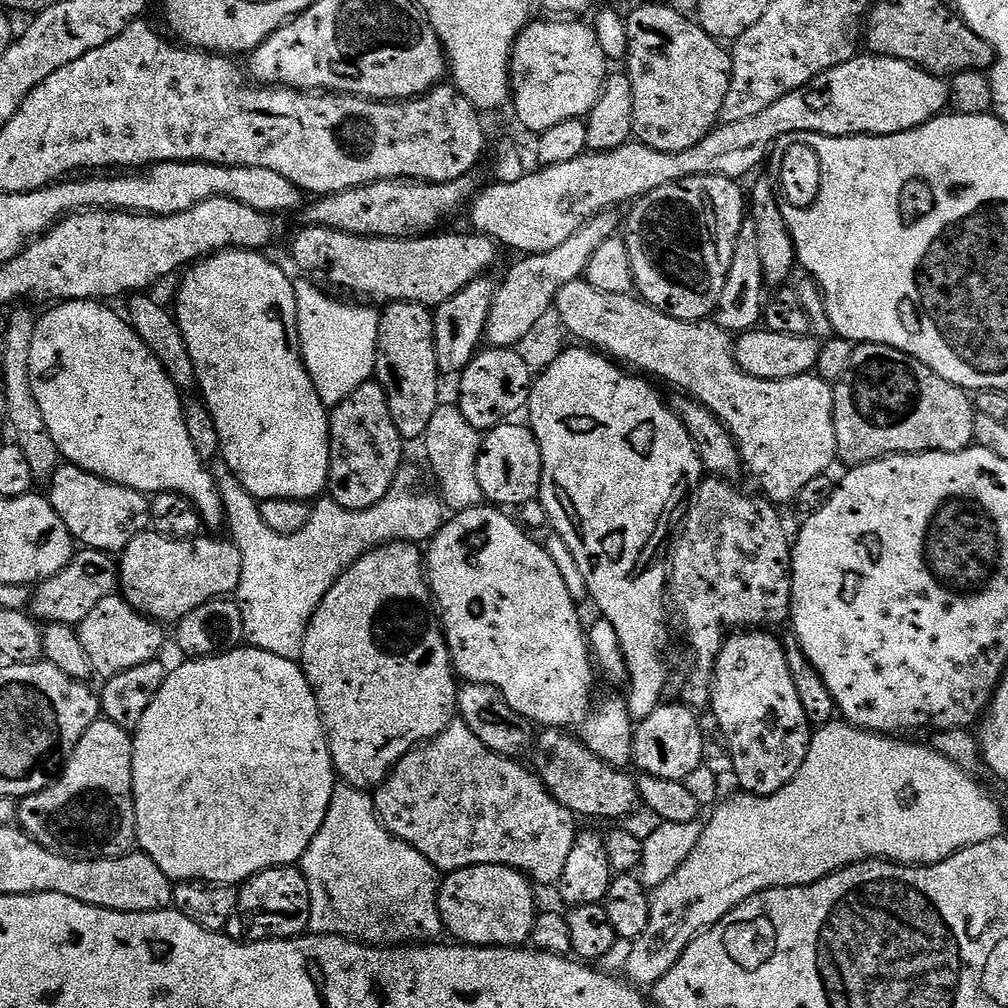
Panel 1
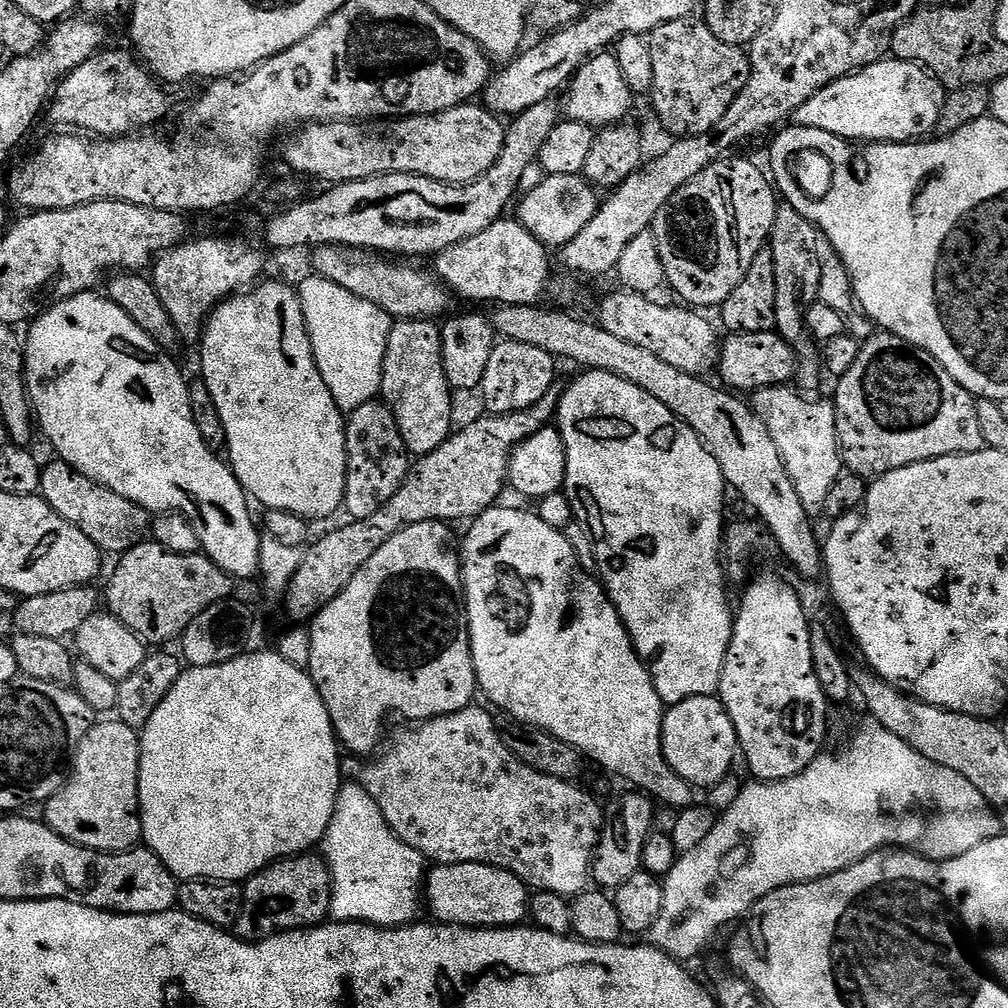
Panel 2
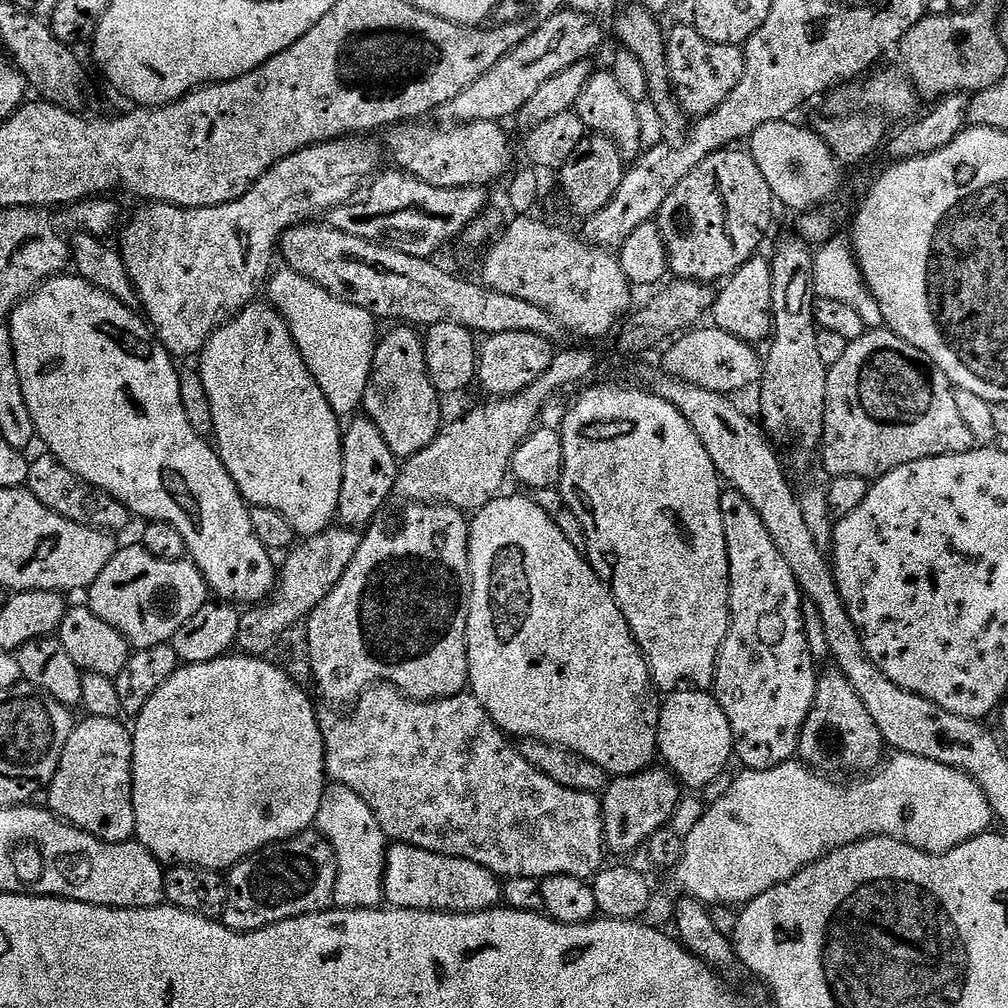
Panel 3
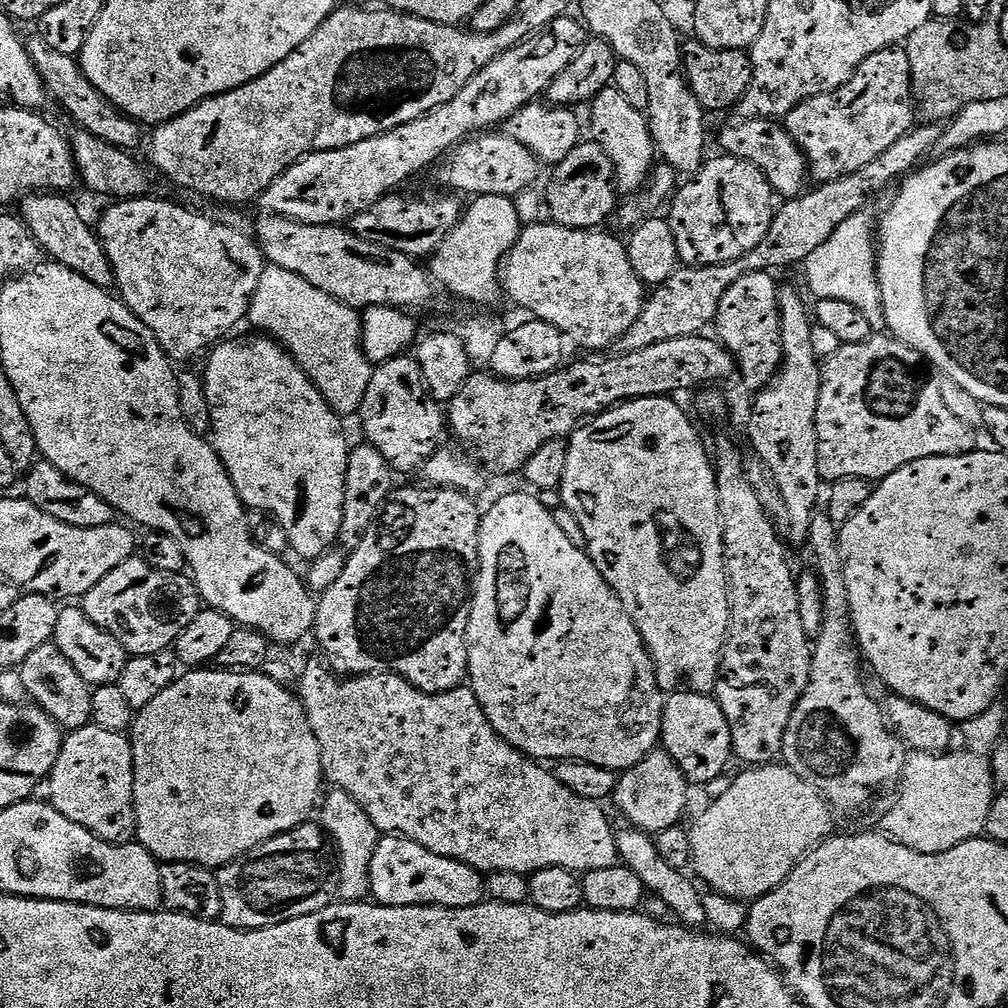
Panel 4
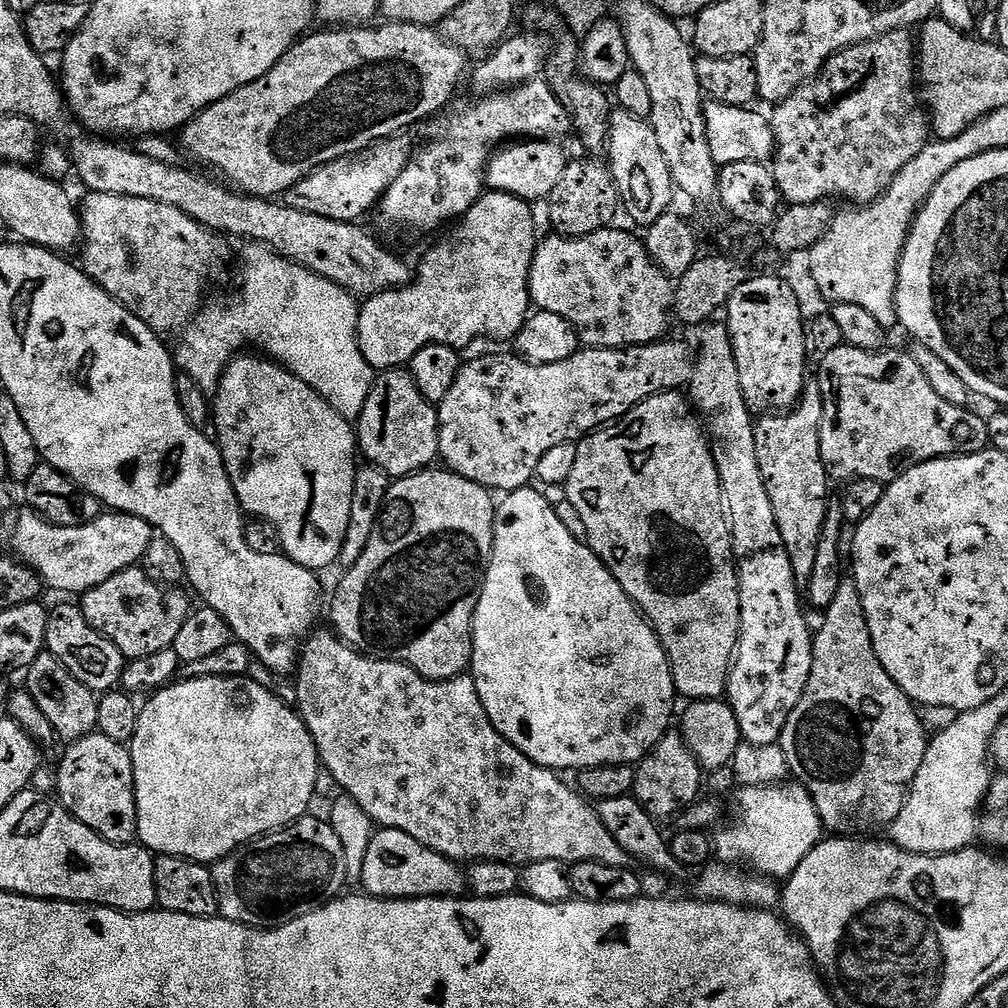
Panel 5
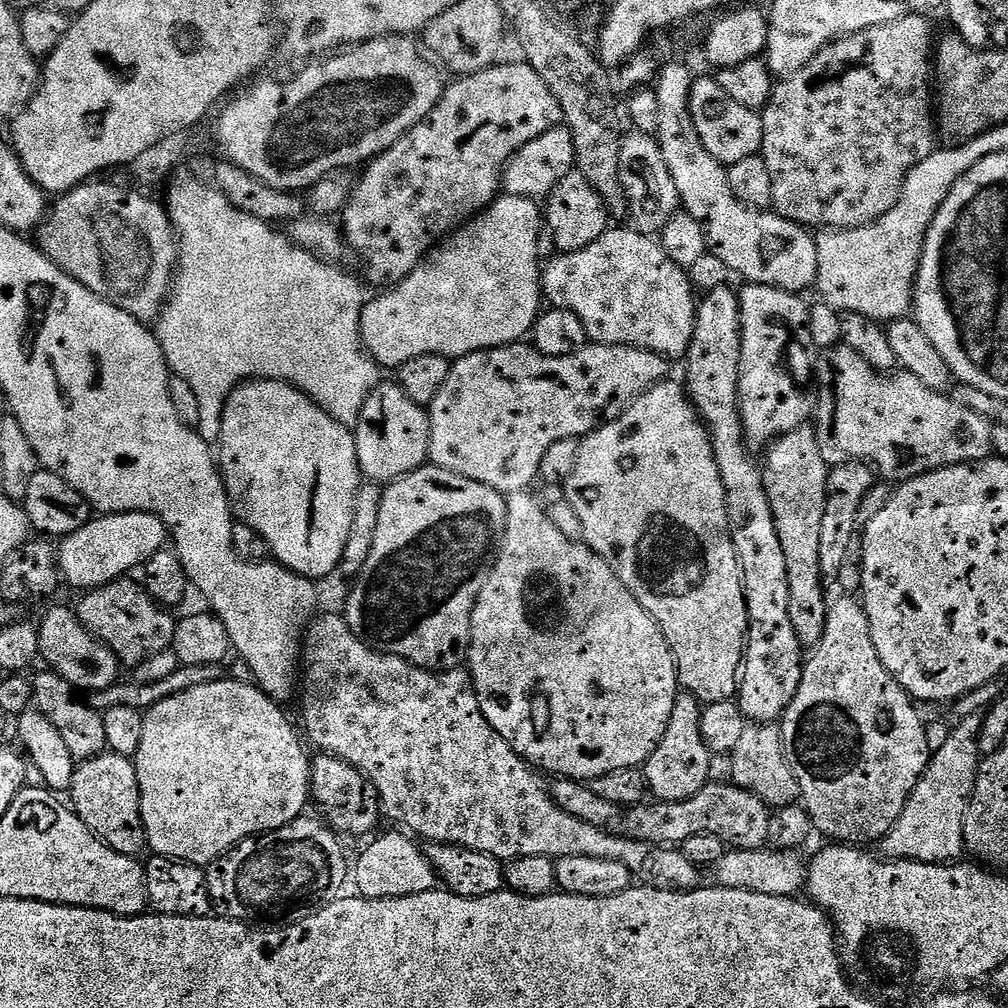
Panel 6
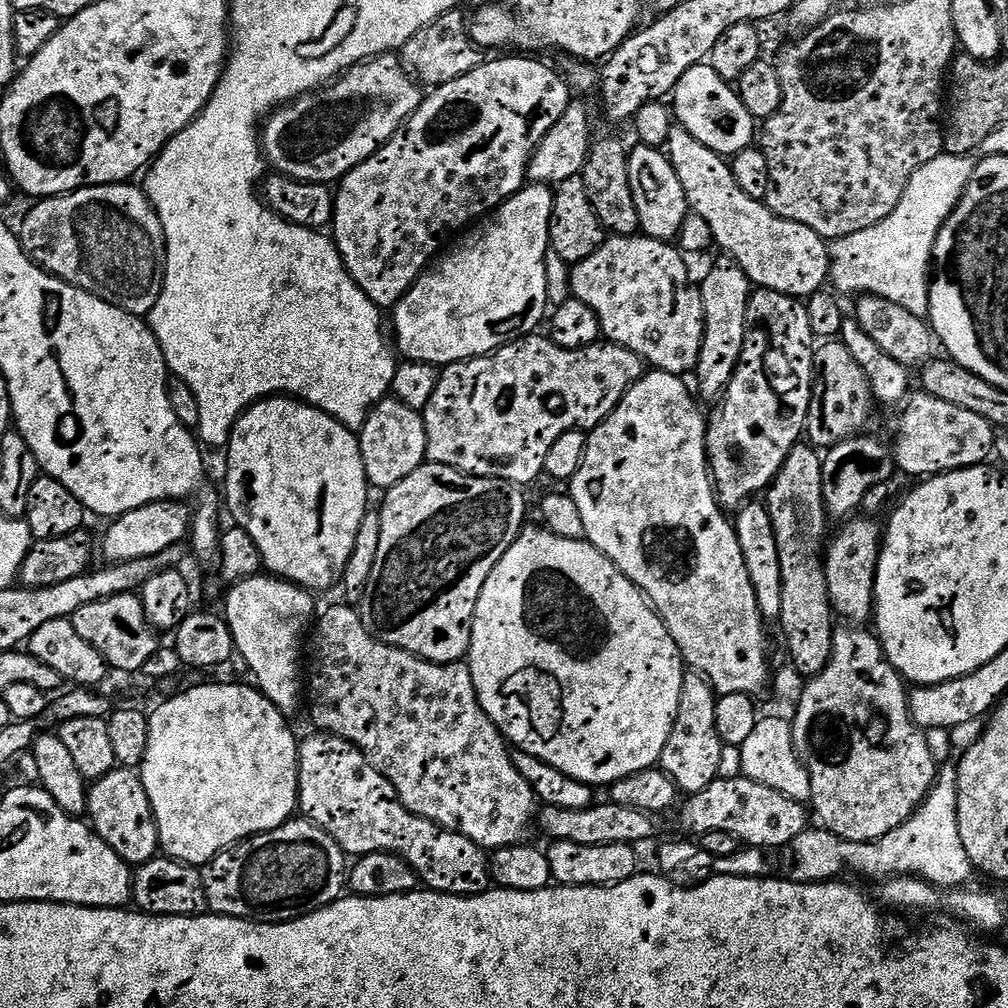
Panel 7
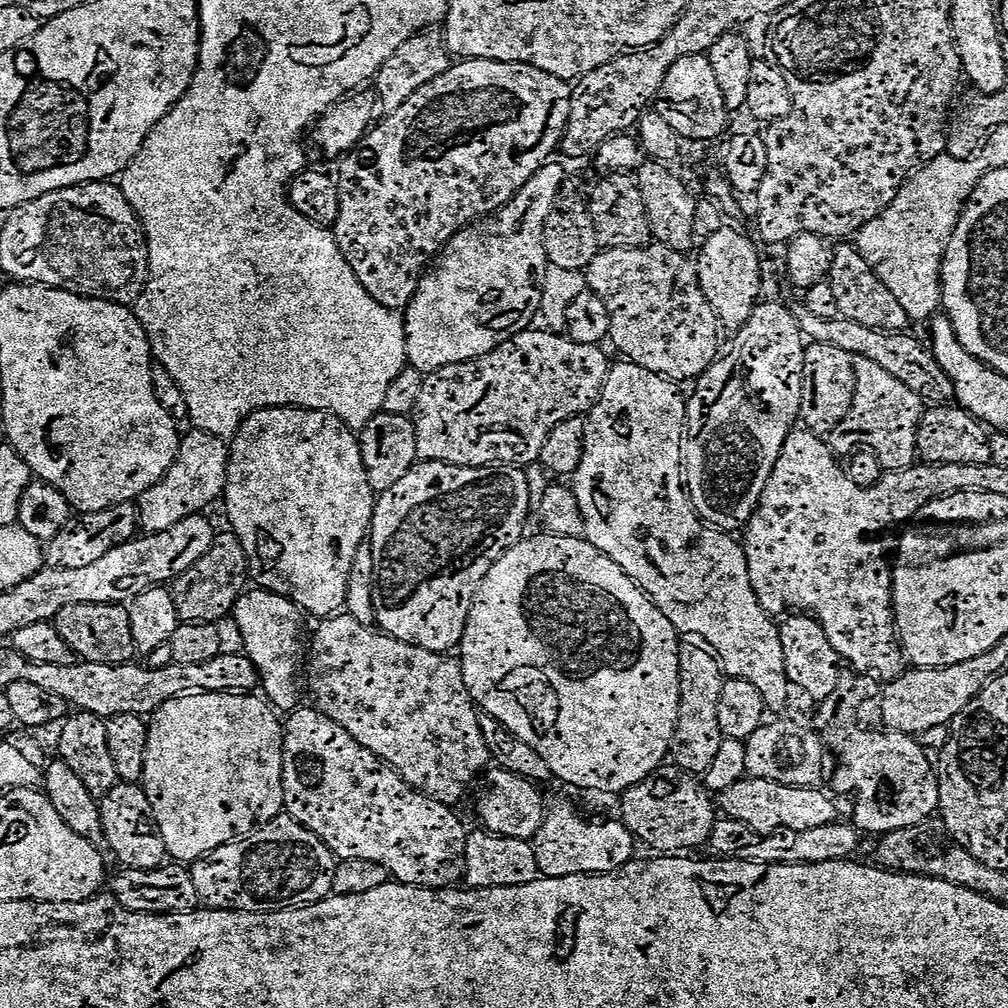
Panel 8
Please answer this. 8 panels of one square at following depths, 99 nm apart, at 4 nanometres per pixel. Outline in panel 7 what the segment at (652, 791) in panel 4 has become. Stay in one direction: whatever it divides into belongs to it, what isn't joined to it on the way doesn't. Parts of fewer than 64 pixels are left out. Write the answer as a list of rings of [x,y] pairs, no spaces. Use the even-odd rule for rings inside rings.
[[[691,670],[685,671],[678,718],[674,718],[674,730],[670,730],[670,738],[666,738],[666,747],[662,750],[658,767],[676,783],[681,793],[688,796],[706,790],[706,786],[717,780],[719,774],[719,763],[725,744],[720,741],[714,719],[717,699],[717,692],[712,689],[711,682],[705,676]]]

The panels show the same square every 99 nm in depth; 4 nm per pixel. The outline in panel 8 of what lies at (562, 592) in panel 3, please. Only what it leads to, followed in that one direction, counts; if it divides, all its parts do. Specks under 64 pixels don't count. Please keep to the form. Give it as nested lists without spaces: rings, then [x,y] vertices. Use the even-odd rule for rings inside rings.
[[[529,535],[521,539],[519,544],[515,544],[500,559],[500,568],[532,568],[532,572],[540,572],[540,568],[568,568],[568,572],[576,572],[580,580],[588,580],[588,584],[600,584],[600,588],[608,588],[612,596],[620,596],[620,600],[624,600],[624,604],[632,608],[636,624],[644,628],[644,660],[640,660],[640,664],[636,664],[632,672],[600,672],[596,680],[588,680],[588,684],[576,684],[576,692],[572,692],[572,696],[576,696],[576,700],[584,700],[584,708],[588,708],[588,712],[568,712],[568,708],[564,708],[564,700],[560,700],[560,708],[520,708],[520,704],[488,704],[488,672],[484,672],[484,668],[468,668],[464,681],[472,699],[487,715],[502,722],[518,739],[534,746],[534,750],[542,754],[542,762],[550,766],[557,781],[560,779],[562,783],[573,784],[576,788],[589,788],[592,792],[620,794],[624,789],[633,788],[635,784],[645,780],[669,759],[674,730],[680,717],[682,640],[670,618],[662,614],[662,610],[642,591],[640,585],[634,583],[624,573],[622,566],[602,554],[602,550],[594,547],[587,538],[543,535]]]

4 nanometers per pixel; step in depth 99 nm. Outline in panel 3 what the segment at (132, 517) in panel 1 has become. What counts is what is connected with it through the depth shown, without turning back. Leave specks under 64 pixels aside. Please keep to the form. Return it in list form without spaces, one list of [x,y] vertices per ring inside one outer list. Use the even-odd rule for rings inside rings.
[[[43,454],[37,460],[33,459],[30,463],[30,474],[28,475],[27,489],[54,514],[66,518],[75,524],[81,524],[87,528],[97,528],[99,532],[117,534],[130,521],[128,507],[122,502],[118,502],[110,494],[103,492],[101,488],[96,488],[90,482],[78,478],[62,462],[51,454]]]

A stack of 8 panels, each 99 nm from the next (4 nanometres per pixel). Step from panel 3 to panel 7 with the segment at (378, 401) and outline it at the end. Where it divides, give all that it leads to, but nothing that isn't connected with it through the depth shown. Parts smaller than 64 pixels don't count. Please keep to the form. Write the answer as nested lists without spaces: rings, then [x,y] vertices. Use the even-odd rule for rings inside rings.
[[[385,398],[375,404],[364,419],[364,427],[359,429],[358,435],[362,466],[366,466],[366,478],[373,489],[387,490],[394,487],[428,460],[424,417],[410,410],[410,406],[401,400]]]

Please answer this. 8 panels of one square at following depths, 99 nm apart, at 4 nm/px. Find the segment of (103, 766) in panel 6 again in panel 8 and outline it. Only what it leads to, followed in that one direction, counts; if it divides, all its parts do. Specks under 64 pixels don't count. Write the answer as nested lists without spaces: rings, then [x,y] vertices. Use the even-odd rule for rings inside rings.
[[[121,782],[116,784],[114,790],[110,790],[110,794],[106,794],[100,800],[100,813],[102,814],[105,843],[107,847],[112,847],[113,854],[121,860],[124,868],[149,872],[155,868],[165,867],[166,861],[169,859],[166,842],[158,828],[158,818],[154,818],[154,806],[150,806],[150,798],[139,783]]]

